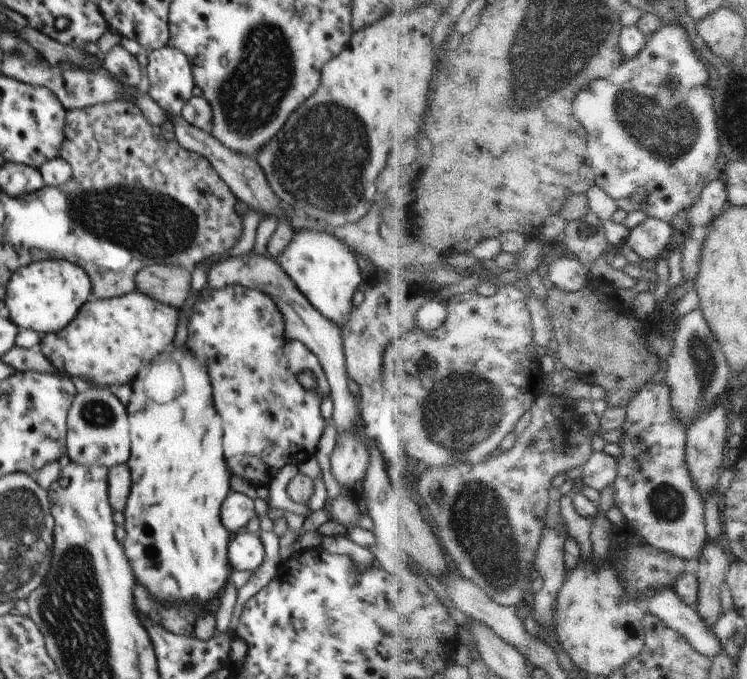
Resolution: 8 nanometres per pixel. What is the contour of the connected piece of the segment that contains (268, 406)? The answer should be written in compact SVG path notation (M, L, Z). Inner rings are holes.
M206 286L197 294L188 323L188 350L200 356L214 390L216 412L222 416L224 458L232 474L250 486L269 486L286 464L302 464L316 454L326 421L320 404L330 394L330 386L318 357L296 339L285 336L284 317L274 299L264 292L242 286L225 286L220 290ZM310 370L316 378L316 388L308 390L299 381L300 372Z

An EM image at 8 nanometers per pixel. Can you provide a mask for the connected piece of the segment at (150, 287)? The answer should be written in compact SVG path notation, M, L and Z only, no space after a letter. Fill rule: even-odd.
M155 264L137 272L135 283L142 294L179 310L191 292L191 272L184 267Z

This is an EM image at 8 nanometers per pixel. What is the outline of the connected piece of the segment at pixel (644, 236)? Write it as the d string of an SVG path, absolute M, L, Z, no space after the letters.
M648 216L646 222L632 230L627 244L643 258L661 258L668 253L668 246L676 230L669 219Z

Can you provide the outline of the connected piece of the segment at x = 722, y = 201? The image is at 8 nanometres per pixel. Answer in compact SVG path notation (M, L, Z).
M717 175L704 190L704 196L688 212L688 221L694 227L706 227L716 222L716 218L722 215L726 202L730 201L729 196L726 180Z

